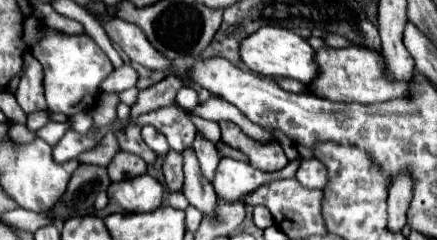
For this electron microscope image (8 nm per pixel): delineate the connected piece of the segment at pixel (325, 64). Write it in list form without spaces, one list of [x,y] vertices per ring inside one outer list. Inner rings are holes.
[[[322,48],[316,52],[316,64],[320,66],[320,72],[316,74],[316,80],[308,84],[308,92],[312,96],[324,96],[328,100],[336,102],[358,102],[358,104],[374,104],[374,102],[386,102],[392,98],[400,98],[408,94],[410,82],[396,82],[386,76],[384,62],[380,54],[370,52],[366,48]]]

